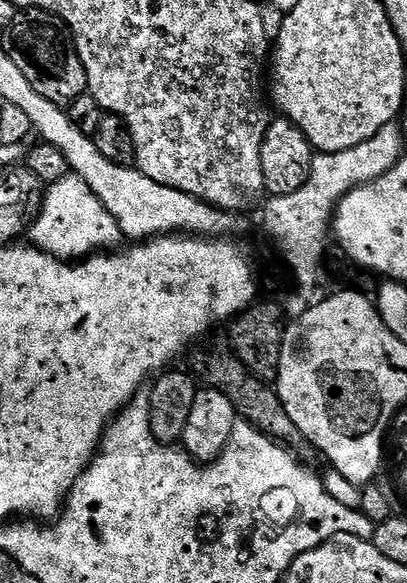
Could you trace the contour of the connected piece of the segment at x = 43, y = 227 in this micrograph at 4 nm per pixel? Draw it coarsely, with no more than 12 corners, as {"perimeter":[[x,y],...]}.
{"perimeter":[[81,177],[47,186],[35,248],[62,261],[112,251],[114,215]]}

